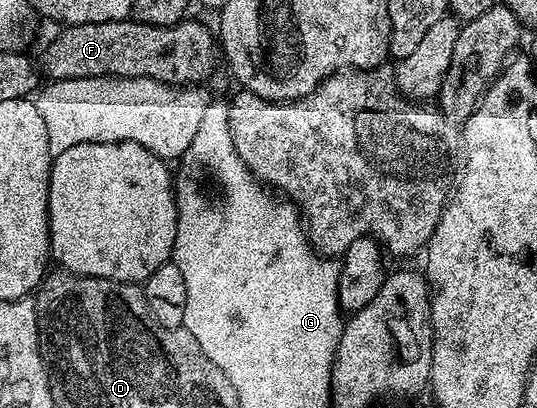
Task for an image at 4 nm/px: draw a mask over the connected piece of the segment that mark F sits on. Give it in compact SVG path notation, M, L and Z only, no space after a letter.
M134 18L114 20L113 22L89 22L64 27L56 40L47 44L41 60L41 72L48 81L67 79L89 79L91 77L130 77L144 76L157 79L161 83L180 86L199 86L211 76L217 60L217 40L203 24L192 18L184 18L173 26L149 26Z

